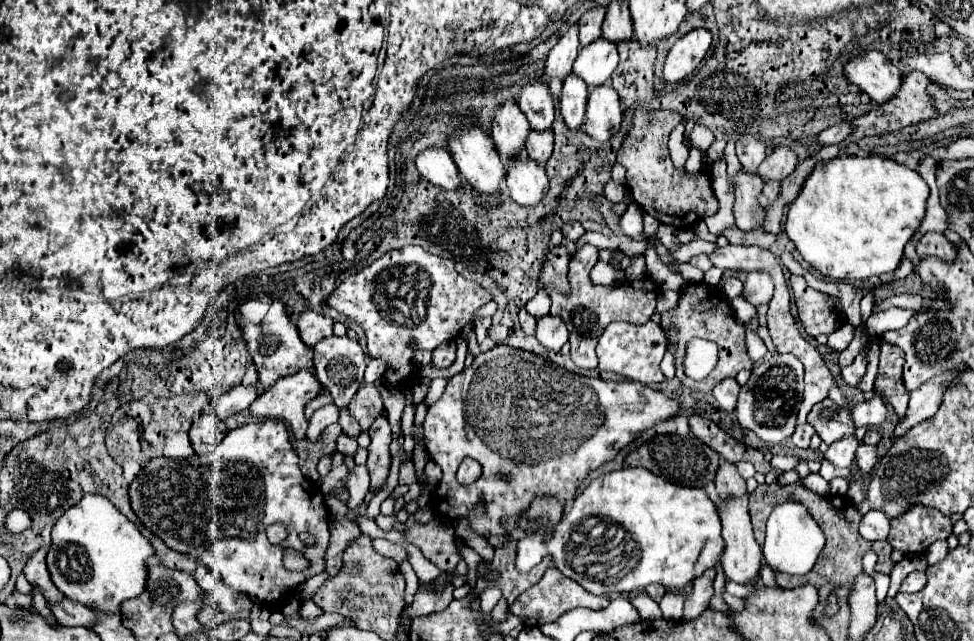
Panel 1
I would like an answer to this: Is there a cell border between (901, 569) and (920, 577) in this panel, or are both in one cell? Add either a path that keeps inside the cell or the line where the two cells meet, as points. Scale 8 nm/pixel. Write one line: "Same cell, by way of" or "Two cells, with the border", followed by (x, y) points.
Two cells, with the border (899, 593), (902, 582), (906, 579), (906, 576), (908, 576), (908, 574), (911, 574), (915, 571), (925, 571)

